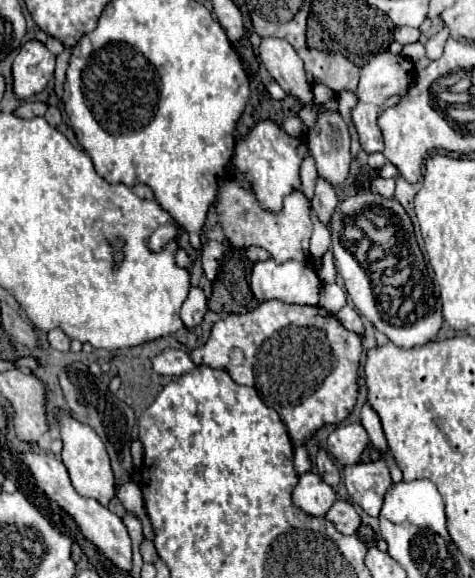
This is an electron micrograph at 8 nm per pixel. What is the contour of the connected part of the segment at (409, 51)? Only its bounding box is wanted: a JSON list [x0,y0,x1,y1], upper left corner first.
[400,41,426,63]

